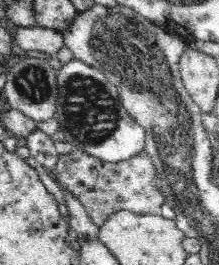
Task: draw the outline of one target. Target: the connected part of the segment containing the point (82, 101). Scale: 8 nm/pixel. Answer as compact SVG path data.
M71 60L60 70L56 115L64 141L106 162L125 161L145 147L146 131L122 106L118 91L107 76L81 60Z

